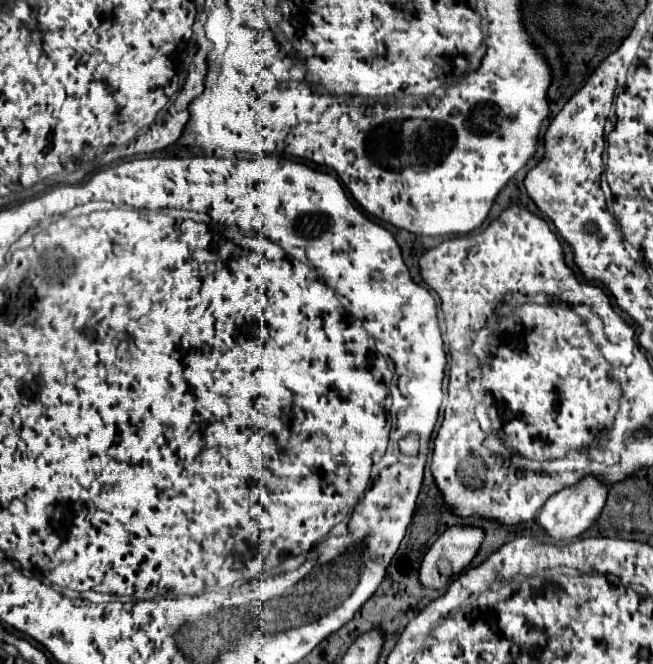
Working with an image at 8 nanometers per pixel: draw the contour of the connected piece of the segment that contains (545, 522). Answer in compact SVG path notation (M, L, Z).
M586 475L576 485L564 487L558 493L550 495L538 515L538 521L548 531L548 535L552 535L554 539L558 539L558 541L572 539L580 533L584 533L598 519L598 515L604 507L606 495L608 495L608 489L606 489L604 481L596 479L596 475Z

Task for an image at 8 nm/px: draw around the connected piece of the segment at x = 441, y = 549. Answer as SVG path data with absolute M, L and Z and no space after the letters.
M452 525L426 551L420 567L420 581L426 587L444 587L450 577L464 571L484 539L482 527Z

